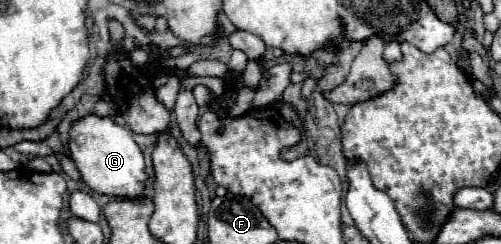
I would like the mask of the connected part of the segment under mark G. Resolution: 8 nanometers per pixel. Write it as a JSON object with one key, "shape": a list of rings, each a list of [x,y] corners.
{"shape":[[[95,114],[83,116],[71,124],[69,130],[69,156],[75,162],[83,182],[107,196],[117,198],[141,198],[145,196],[145,160],[135,144],[131,132],[111,118],[99,118]]]}

